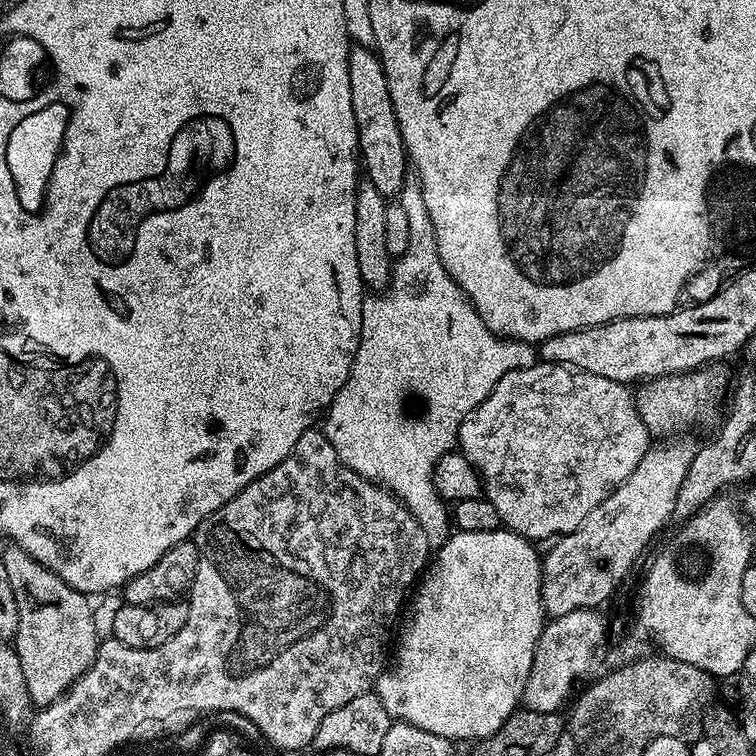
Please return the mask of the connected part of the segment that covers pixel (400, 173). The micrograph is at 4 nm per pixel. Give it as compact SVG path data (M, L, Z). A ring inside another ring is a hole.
M352 46L348 50L350 70L350 106L354 106L354 122L358 130L358 158L367 180L374 182L378 194L399 197L406 174L410 170L408 151L390 102L390 90L379 55L368 46Z

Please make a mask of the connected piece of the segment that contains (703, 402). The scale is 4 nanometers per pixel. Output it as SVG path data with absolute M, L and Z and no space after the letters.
M715 362L692 372L682 372L678 376L657 376L641 383L635 389L634 399L638 414L642 422L646 422L649 433L656 438L668 438L683 433L680 431L691 424L708 424L712 419L715 421L721 415L722 405L730 392L728 366L724 362Z

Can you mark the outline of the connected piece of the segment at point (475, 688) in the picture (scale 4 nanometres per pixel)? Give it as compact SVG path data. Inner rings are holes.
M503 526L492 529L492 530L481 530L477 533L462 532L459 530L453 531L449 535L448 539L440 545L439 548L435 549L434 555L431 557L430 563L427 565L426 571L423 573L422 579L415 585L414 591L411 593L410 599L406 604L406 615L403 617L402 623L397 627L396 635L394 638L394 645L390 652L389 660L387 661L386 667L381 672L380 677L376 679L374 685L374 691L376 697L382 702L382 706L386 706L386 710L393 718L393 720L418 726L419 729L426 730L427 733L438 734L439 737L444 737L447 740L453 742L459 742L459 740L468 740L467 742L474 742L482 737L488 737L490 734L500 729L504 725L505 721L509 719L513 712L517 711L521 700L524 695L524 688L526 678L529 676L530 666L533 664L533 654L536 649L536 639L540 636L540 631L543 630L546 623L546 613L543 604L540 603L540 579L542 578L542 556L538 551L536 553L537 545L525 538L520 536L516 532L511 531Z

